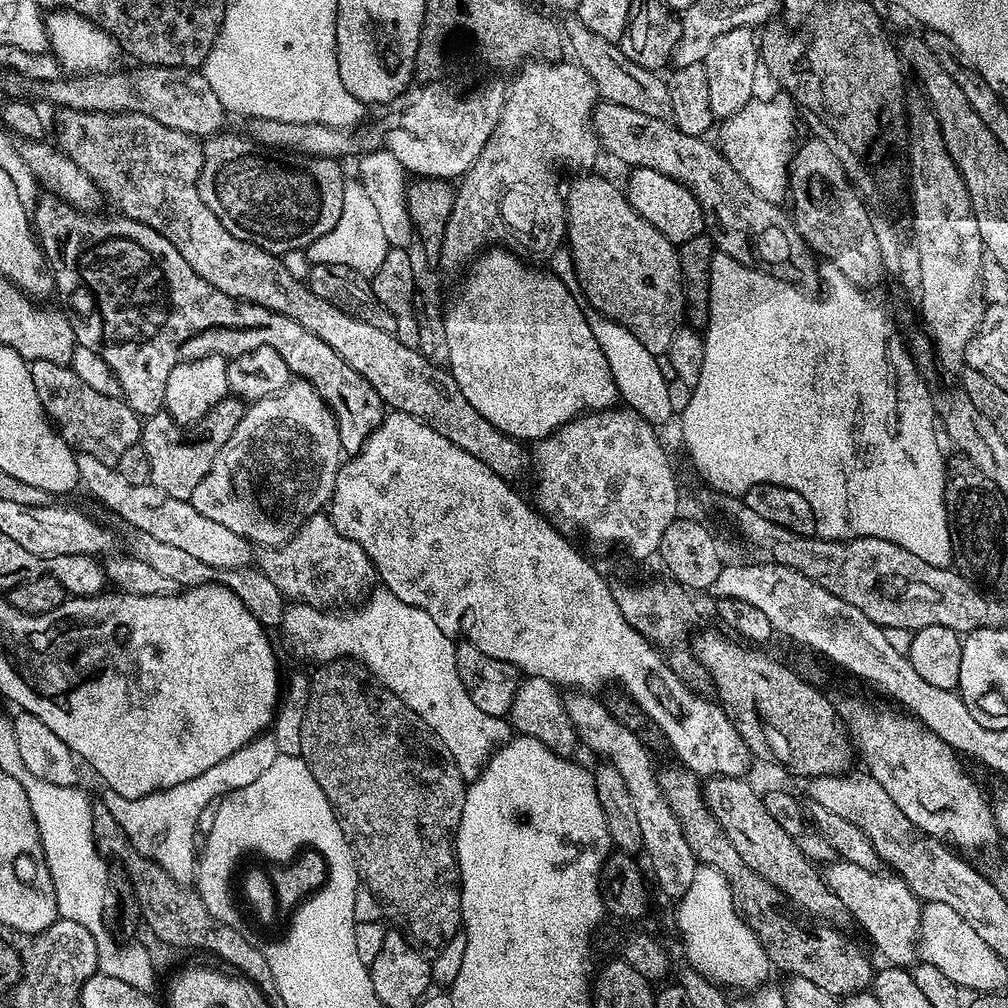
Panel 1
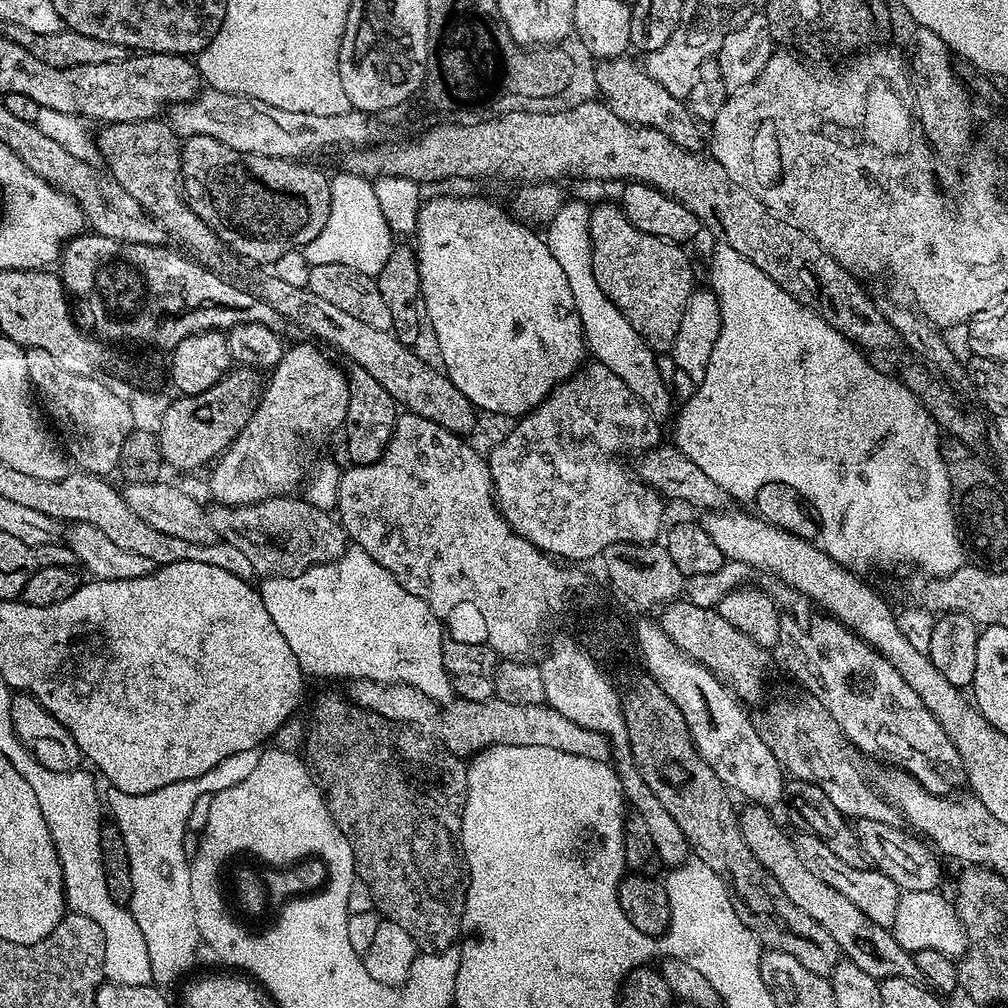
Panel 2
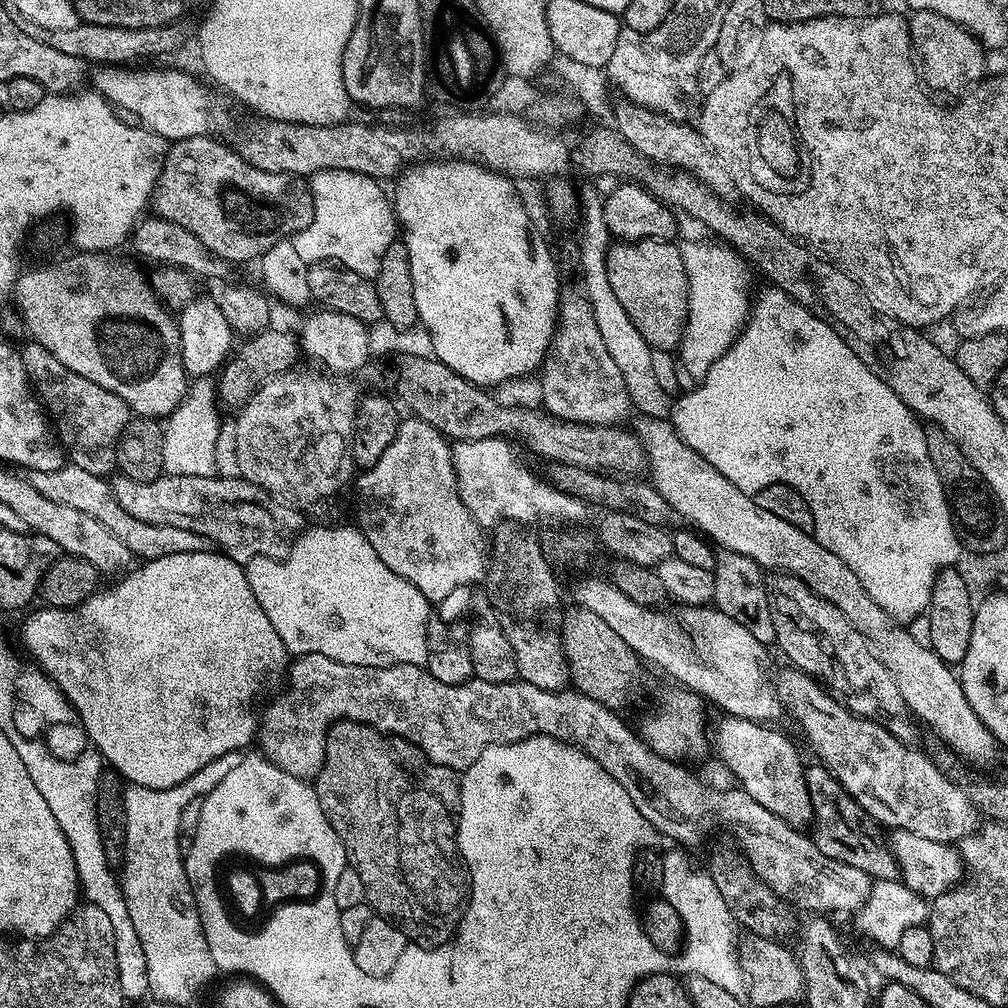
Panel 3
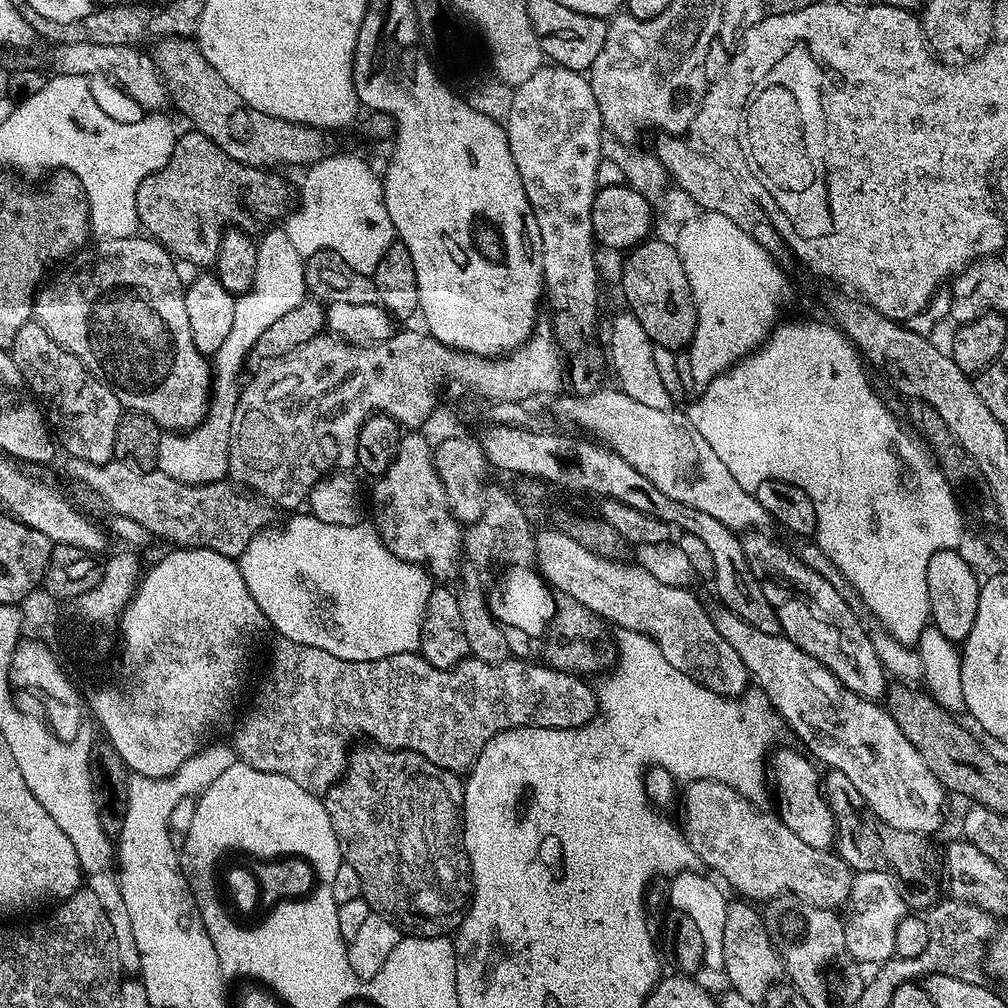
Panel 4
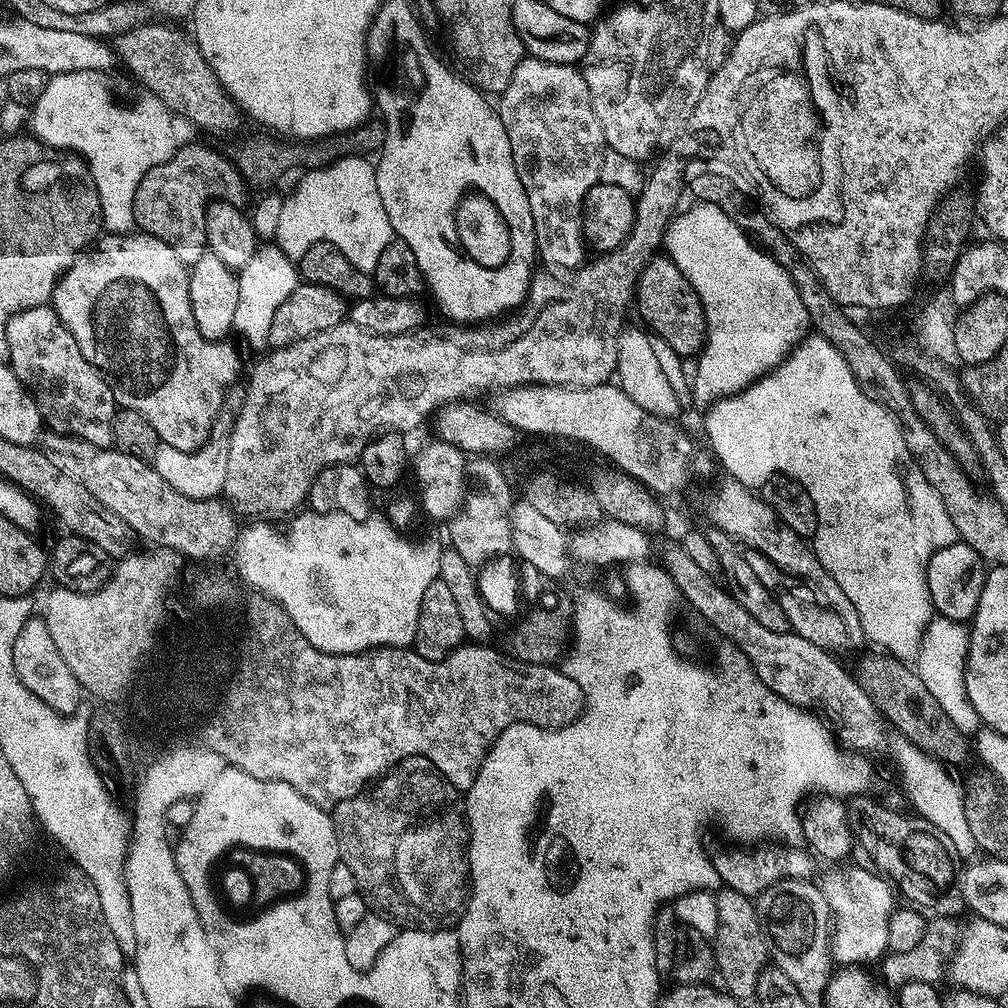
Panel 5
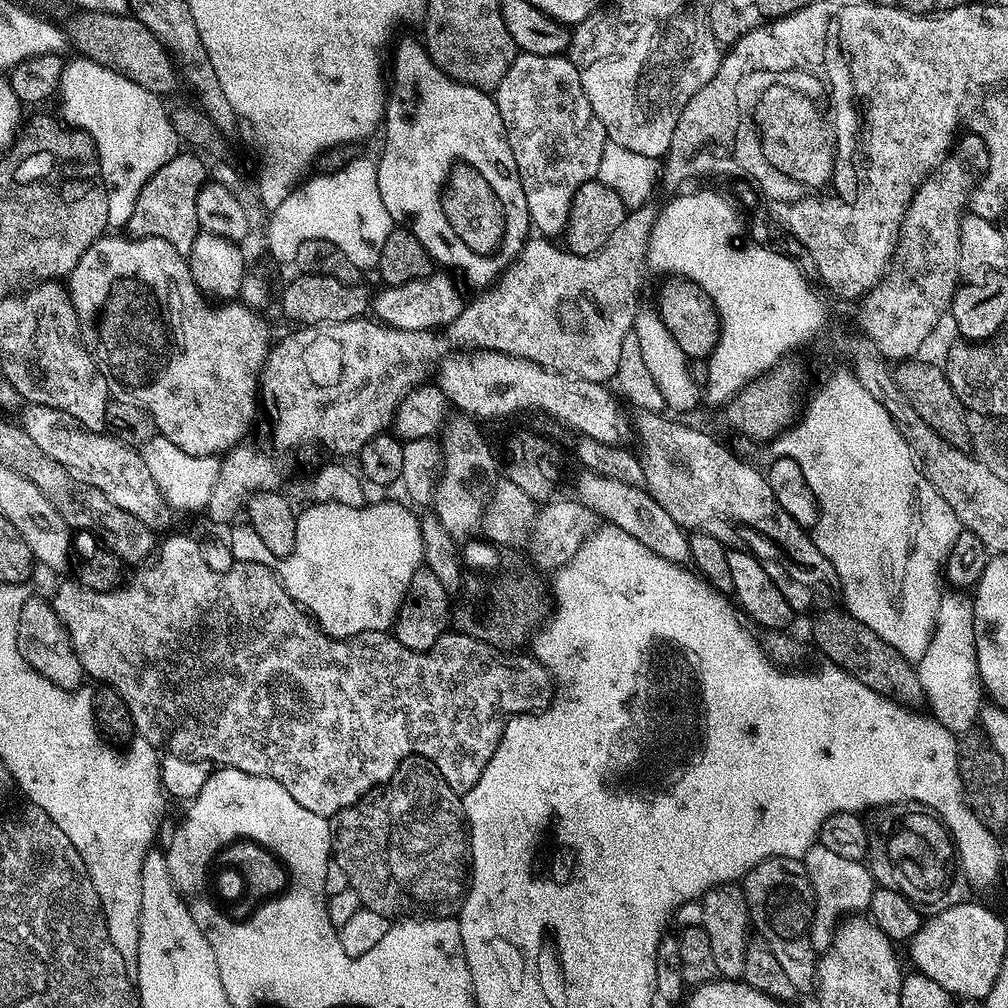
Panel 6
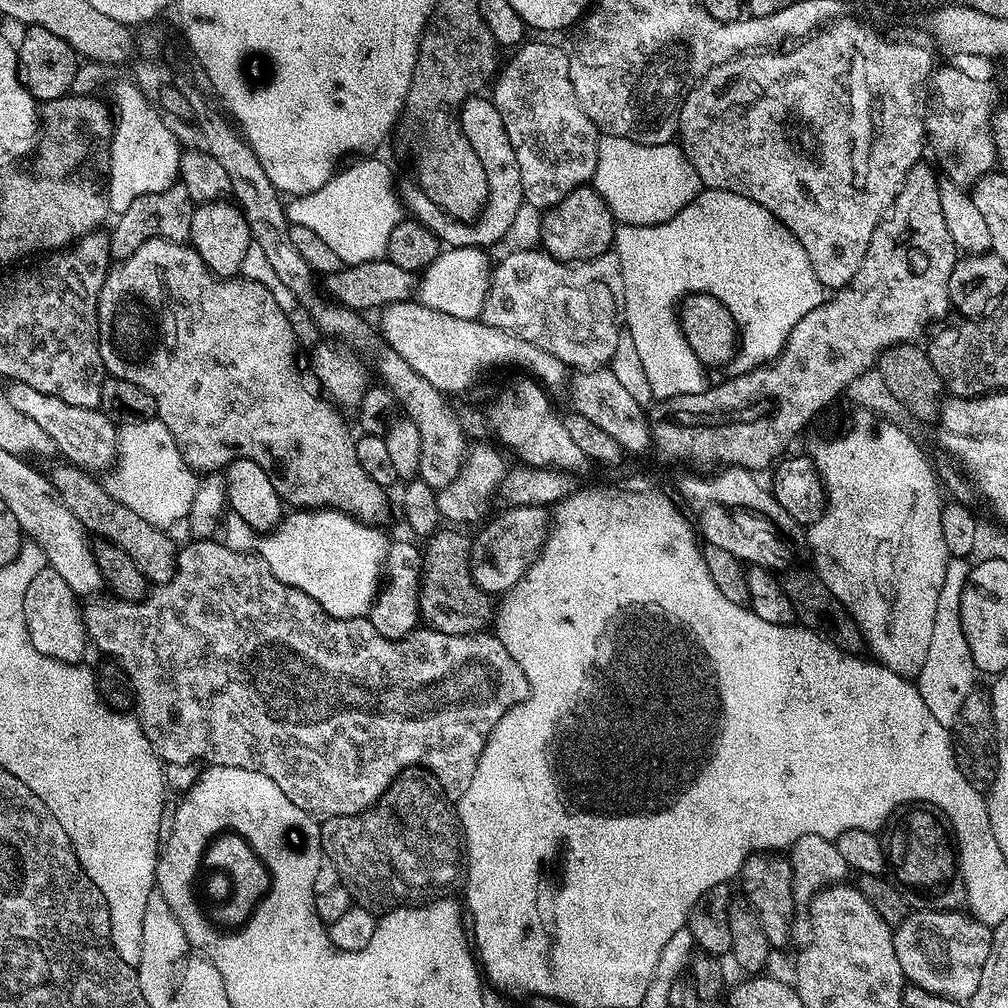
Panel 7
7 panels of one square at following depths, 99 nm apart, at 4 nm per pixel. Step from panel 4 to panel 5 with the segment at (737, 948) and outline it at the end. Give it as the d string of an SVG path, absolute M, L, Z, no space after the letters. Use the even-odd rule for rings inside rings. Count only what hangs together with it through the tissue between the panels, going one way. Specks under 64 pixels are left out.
M724 886L715 893L715 899L717 904L717 926L714 931L714 947L716 950L716 970L719 976L719 979L724 979L724 984L722 983L723 991L727 992L729 996L735 998L735 1000L741 1002L751 1001L756 994L756 978L759 974L761 968L765 965L766 962L766 941L764 939L764 931L760 929L760 923L758 922L758 914L756 913L756 906L753 900L753 897L742 894L738 890Z

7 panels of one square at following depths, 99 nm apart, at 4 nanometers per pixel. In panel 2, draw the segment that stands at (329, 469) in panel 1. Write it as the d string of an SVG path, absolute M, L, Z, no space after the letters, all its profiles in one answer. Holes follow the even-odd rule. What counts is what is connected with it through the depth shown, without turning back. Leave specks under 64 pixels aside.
M315 343L289 347L283 358L271 369L269 378L262 388L260 405L254 410L254 418L246 422L236 439L224 449L211 469L212 481L208 488L212 491L213 501L224 506L237 502L263 502L269 498L284 498L296 488L300 471L304 468L304 444L300 440L324 440L331 432L339 433L344 427L346 406L348 405L348 377L339 372L322 353Z

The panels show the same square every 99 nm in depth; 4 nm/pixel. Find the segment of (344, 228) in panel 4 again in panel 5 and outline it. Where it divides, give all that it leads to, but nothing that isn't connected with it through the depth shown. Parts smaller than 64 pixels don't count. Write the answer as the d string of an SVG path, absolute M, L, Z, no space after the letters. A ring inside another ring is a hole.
M351 156L345 160L334 162L328 168L314 168L303 173L304 176L296 184L296 189L284 200L280 208L280 200L272 194L264 194L260 205L250 212L250 219L257 234L272 232L276 228L274 243L285 252L293 262L298 262L302 254L314 242L330 242L358 266L358 270L372 274L378 266L378 257L382 250L386 250L388 243L394 239L394 233L390 226L390 218L386 218L386 210L382 206L382 198L378 194L378 182L376 181L376 170L371 159L363 156Z

